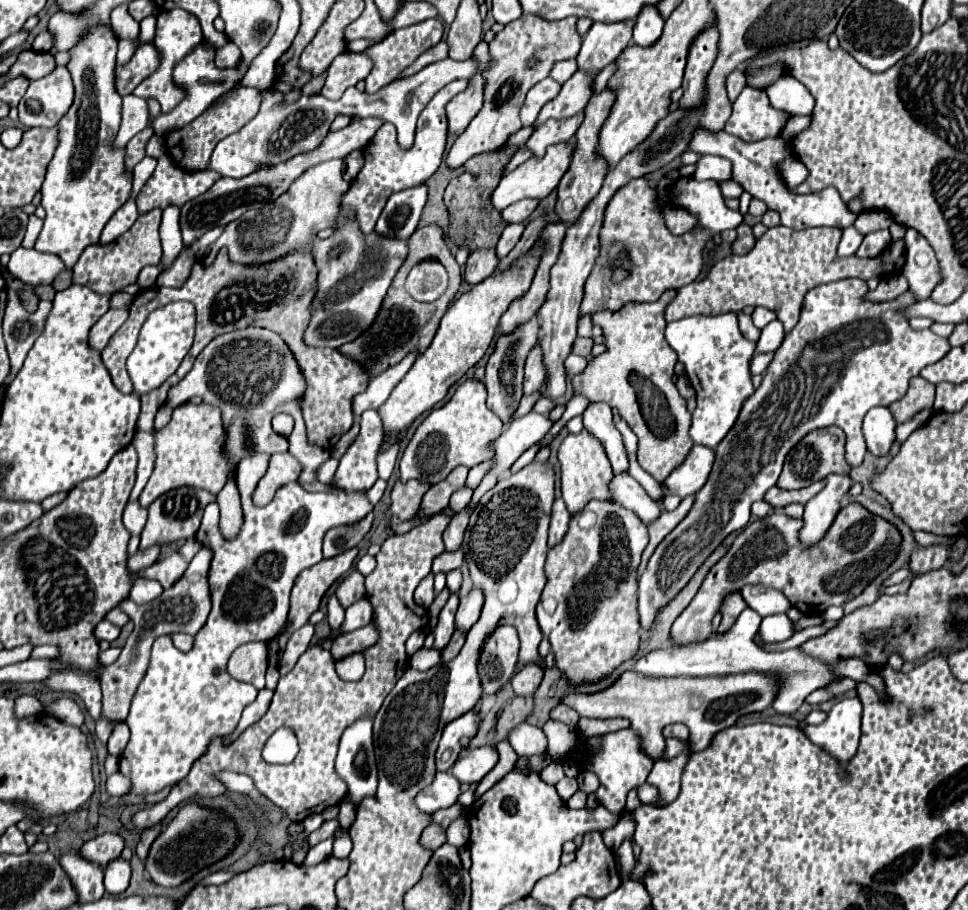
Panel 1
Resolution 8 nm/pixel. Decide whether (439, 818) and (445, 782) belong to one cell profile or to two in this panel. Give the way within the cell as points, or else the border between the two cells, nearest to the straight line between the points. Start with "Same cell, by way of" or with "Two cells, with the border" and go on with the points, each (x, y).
Two cells, with the border (431, 815), (434, 814), (434, 812), (454, 807), (457, 804)

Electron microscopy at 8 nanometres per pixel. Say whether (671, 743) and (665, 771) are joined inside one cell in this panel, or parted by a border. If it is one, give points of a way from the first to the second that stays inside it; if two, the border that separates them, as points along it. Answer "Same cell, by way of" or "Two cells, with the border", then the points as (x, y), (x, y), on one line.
Two cells, with the border (662, 760), (673, 760), (676, 756), (678, 756), (678, 754), (683, 753), (683, 751), (685, 751), (685, 749), (688, 748)

